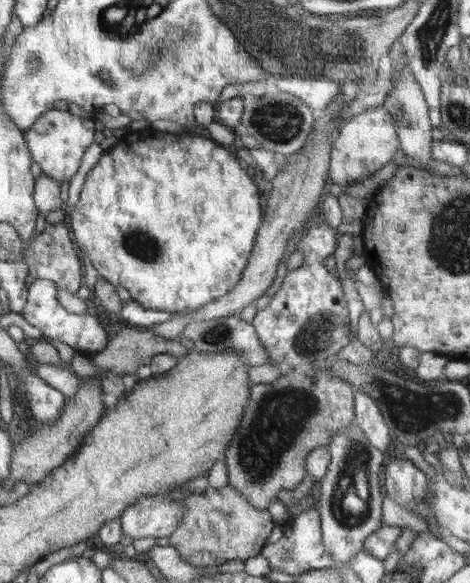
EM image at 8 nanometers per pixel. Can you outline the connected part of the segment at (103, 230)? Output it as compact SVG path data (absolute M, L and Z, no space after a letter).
M147 129L138 132L129 132L124 138L109 150L102 154L100 161L90 170L84 180L80 199L72 208L65 208L66 219L73 228L74 236L78 241L78 246L82 252L90 258L90 264L98 272L100 277L104 277L110 284L122 286L130 292L131 300L139 302L148 310L161 310L171 313L184 313L185 311L196 311L213 300L220 299L228 294L241 280L242 272L248 267L250 252L256 232L262 224L262 202L260 202L260 192L256 184L252 182L250 174L240 166L240 162L222 146L216 142L202 138L202 136L192 136L185 132L183 134L168 134L155 129Z

